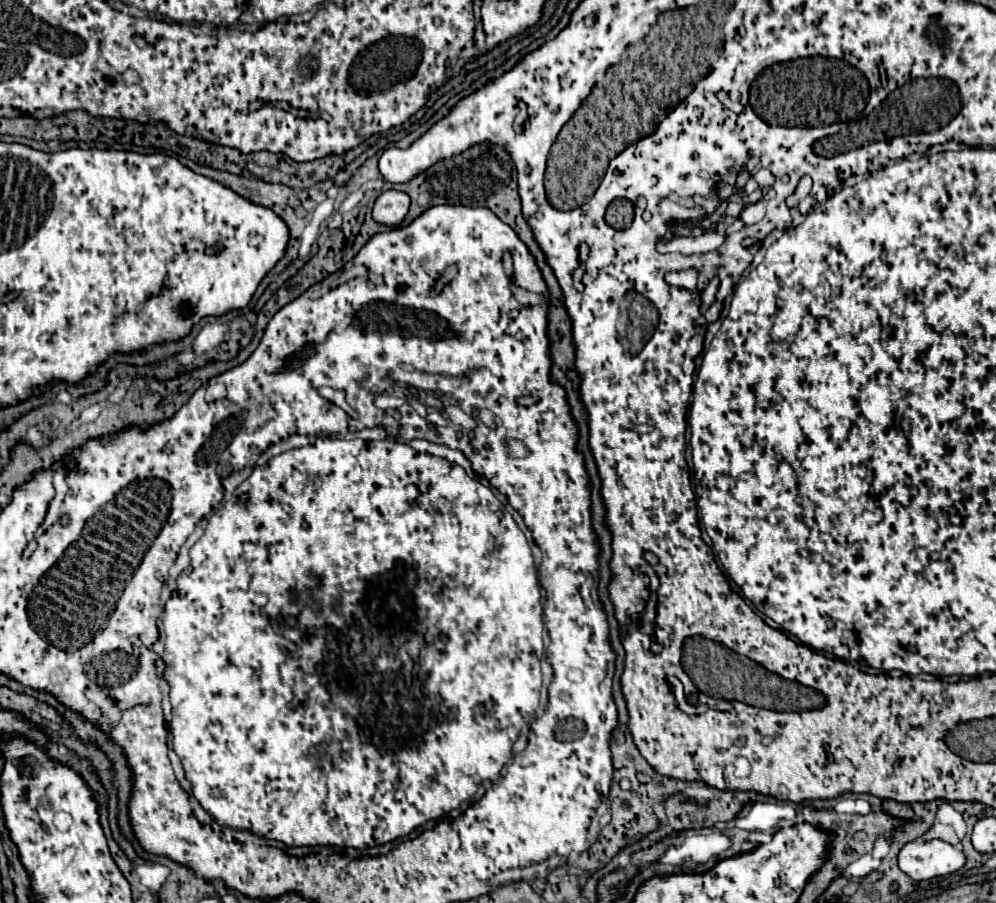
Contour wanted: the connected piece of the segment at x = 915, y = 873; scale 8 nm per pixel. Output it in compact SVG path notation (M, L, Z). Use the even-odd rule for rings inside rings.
M912 840L902 846L898 854L898 866L912 880L928 880L936 876L946 876L964 866L966 858L960 848L944 840L922 842Z

